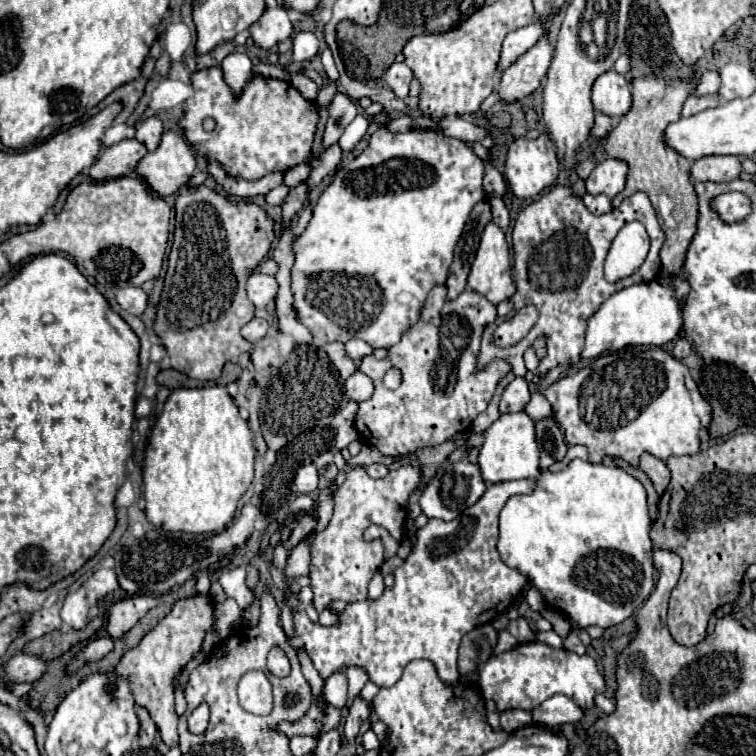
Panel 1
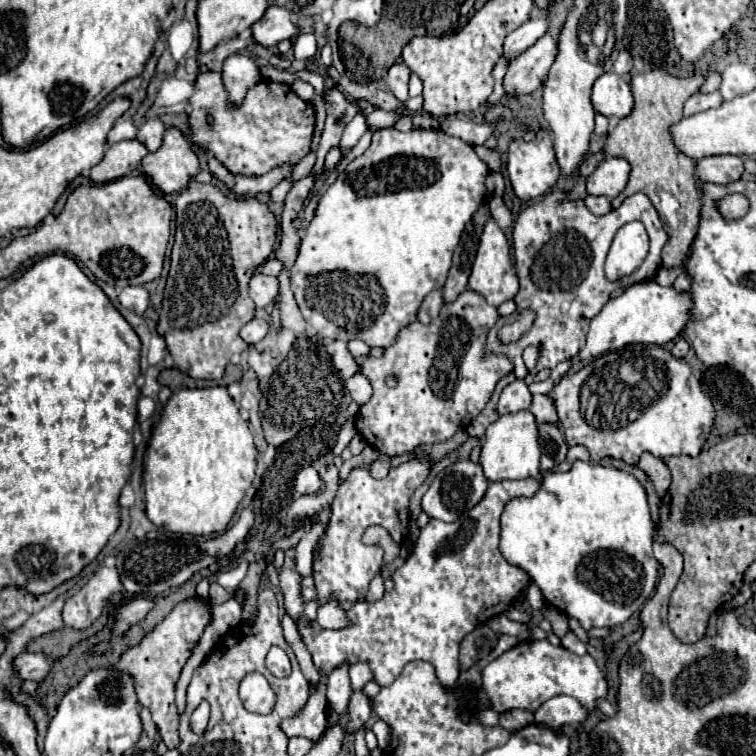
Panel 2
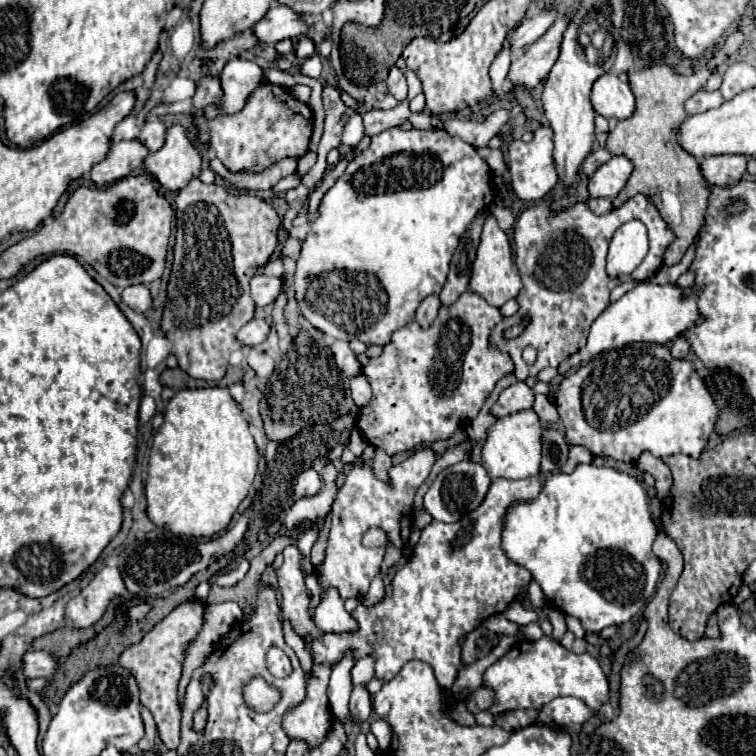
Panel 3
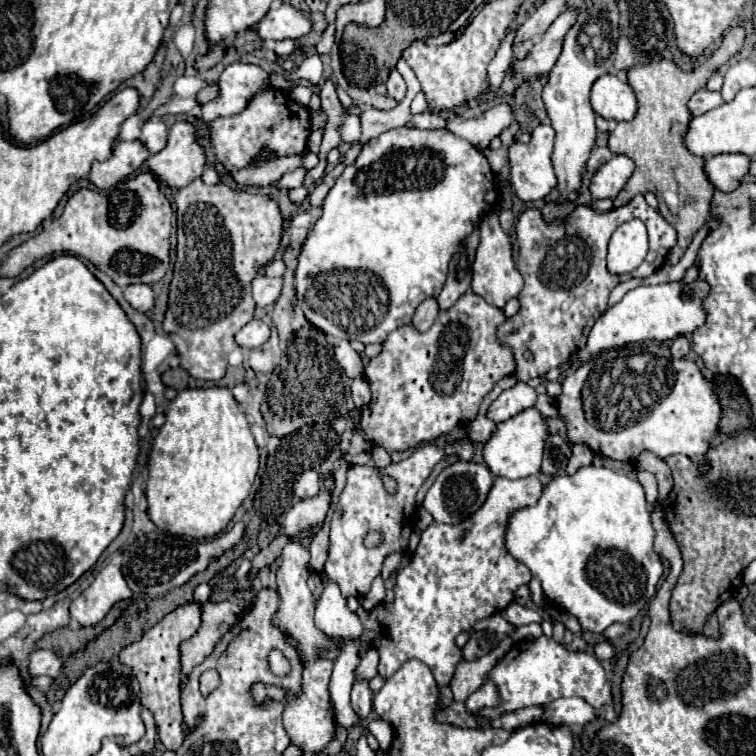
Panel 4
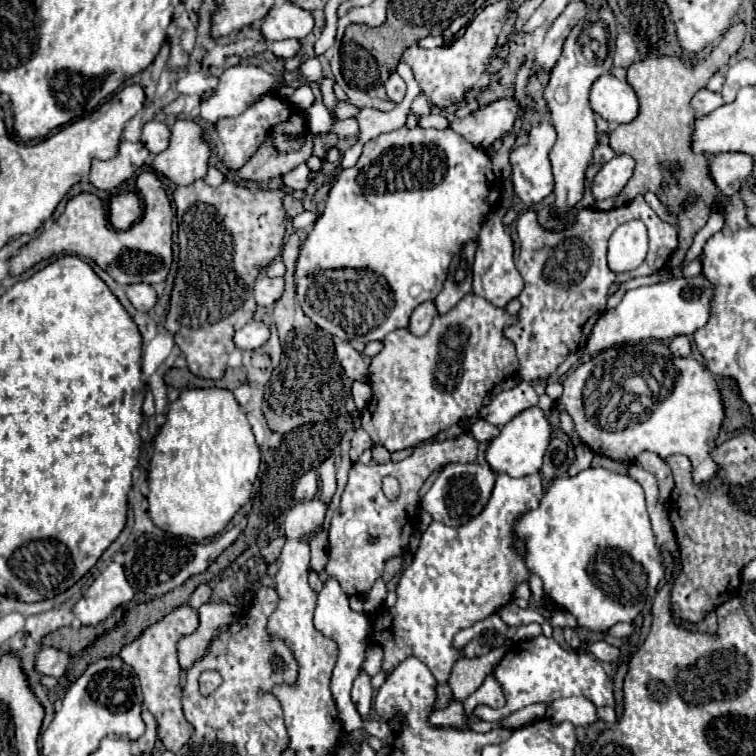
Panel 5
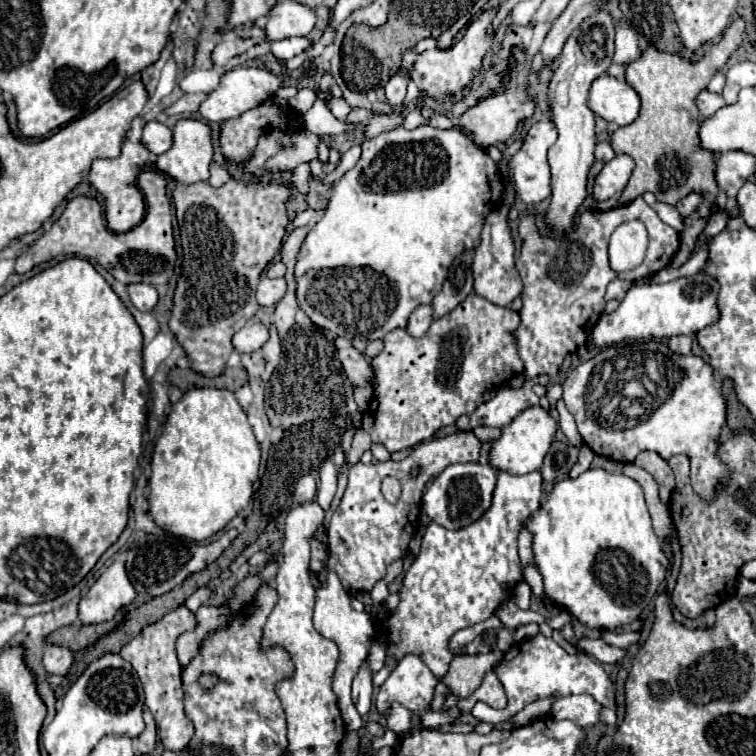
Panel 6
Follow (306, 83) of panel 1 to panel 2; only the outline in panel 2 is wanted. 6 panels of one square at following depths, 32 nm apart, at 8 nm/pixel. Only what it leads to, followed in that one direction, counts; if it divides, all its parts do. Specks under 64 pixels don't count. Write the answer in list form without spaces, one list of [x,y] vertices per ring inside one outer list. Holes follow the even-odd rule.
[[[294,82],[294,84],[292,84],[292,90],[294,90],[296,96],[300,96],[304,102],[308,102],[308,100],[312,98],[312,94],[314,94],[314,88],[312,88],[310,84],[306,84],[306,82]]]

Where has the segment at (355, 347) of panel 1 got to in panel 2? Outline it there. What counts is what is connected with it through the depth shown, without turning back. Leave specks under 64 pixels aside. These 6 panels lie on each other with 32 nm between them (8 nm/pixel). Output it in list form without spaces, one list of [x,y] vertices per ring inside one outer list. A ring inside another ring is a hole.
[[[350,340],[350,342],[348,342],[348,348],[350,348],[352,356],[358,358],[358,360],[364,358],[364,356],[368,356],[368,352],[370,352],[370,346],[364,344],[362,340]]]

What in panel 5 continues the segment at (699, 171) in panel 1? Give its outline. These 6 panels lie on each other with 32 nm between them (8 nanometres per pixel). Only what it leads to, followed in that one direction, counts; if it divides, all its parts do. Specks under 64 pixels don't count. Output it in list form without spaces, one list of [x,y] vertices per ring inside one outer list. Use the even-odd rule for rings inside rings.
[[[724,152],[710,158],[710,172],[716,186],[726,194],[734,196],[744,180],[752,174],[754,158],[744,156],[744,152]]]

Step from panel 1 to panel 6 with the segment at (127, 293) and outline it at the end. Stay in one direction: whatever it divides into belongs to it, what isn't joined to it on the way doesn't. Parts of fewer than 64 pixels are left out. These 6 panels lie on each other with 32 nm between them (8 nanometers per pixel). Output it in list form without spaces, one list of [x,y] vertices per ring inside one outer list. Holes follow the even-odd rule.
[[[130,284],[128,294],[130,294],[132,304],[140,312],[152,312],[152,308],[158,302],[158,292],[156,292],[156,288],[152,284]]]

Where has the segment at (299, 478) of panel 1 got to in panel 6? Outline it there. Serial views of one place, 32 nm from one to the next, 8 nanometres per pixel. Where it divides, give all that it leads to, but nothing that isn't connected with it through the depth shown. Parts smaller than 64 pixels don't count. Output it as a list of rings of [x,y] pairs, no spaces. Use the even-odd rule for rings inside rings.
[[[310,474],[302,476],[296,484],[296,490],[294,490],[294,500],[298,504],[306,504],[308,500],[314,500],[316,498],[316,482]]]

